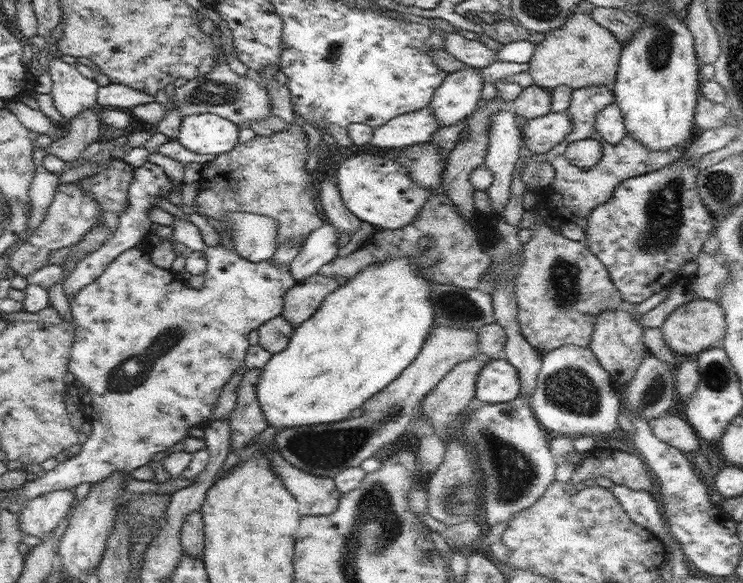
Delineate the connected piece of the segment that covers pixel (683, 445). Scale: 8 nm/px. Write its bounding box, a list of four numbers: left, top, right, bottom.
[650,414,701,452]

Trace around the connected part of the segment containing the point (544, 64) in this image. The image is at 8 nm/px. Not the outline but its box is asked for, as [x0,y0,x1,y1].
[528,7,622,94]

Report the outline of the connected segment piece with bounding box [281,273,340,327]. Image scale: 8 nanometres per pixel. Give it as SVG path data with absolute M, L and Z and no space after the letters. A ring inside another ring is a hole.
M320 273L299 281L284 294L281 316L292 326L300 326L301 322L314 315L324 297L336 290L336 287L340 287L340 284L334 277L326 277Z

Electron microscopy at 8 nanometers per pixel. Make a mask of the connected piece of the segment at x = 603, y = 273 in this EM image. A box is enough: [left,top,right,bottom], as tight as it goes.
[514,222,623,355]

